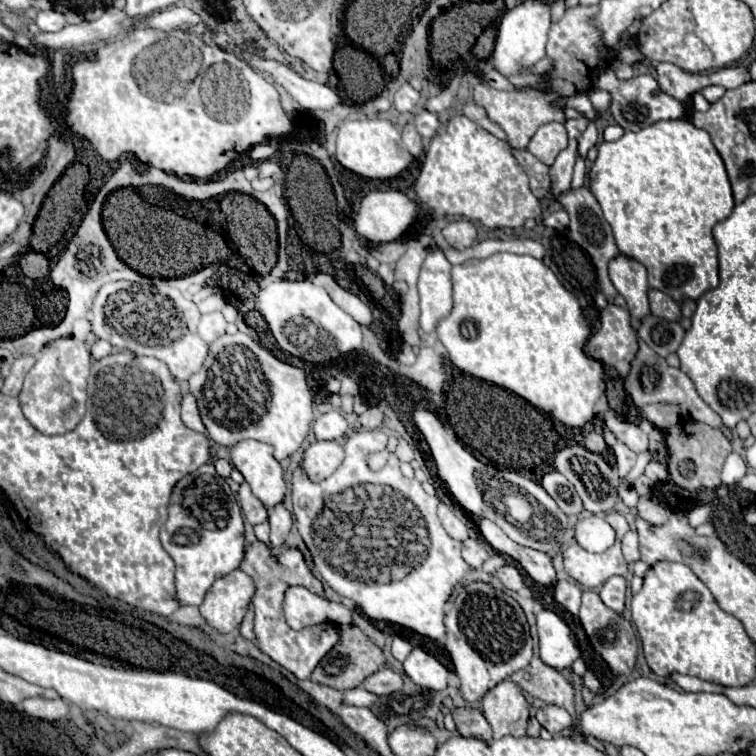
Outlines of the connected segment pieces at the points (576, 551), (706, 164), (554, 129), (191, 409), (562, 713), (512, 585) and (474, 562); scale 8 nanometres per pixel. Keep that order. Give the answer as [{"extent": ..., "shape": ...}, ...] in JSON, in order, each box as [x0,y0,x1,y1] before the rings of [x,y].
[{"extent":[564,513,630,589],"shape":[[[614,513],[614,531],[616,543],[604,553],[592,555],[578,547],[576,543],[564,549],[564,571],[588,589],[600,589],[612,575],[628,575],[628,563],[620,551],[620,541],[624,533],[630,529],[624,515]]]},{"extent":[590,119,734,303],"shape":[[[676,119],[676,121],[658,121],[658,123],[652,123],[640,131],[626,131],[620,139],[612,141],[612,143],[602,143],[598,147],[598,157],[596,161],[592,163],[590,167],[590,191],[592,195],[598,199],[600,207],[602,207],[602,213],[604,213],[604,219],[610,223],[612,227],[612,233],[614,233],[614,239],[616,239],[616,245],[620,249],[620,253],[624,257],[630,257],[638,263],[642,263],[648,271],[648,283],[652,289],[658,289],[658,291],[664,291],[666,295],[670,295],[672,299],[676,299],[676,303],[682,303],[682,299],[698,299],[702,293],[714,289],[718,285],[718,259],[716,259],[716,243],[712,239],[712,227],[722,221],[722,219],[728,219],[728,215],[732,213],[734,209],[734,197],[732,197],[732,189],[730,189],[730,181],[728,181],[728,175],[726,175],[726,169],[724,169],[724,163],[718,155],[718,151],[714,149],[712,141],[710,141],[710,135],[702,129],[696,129],[690,121],[684,121],[684,119]]]},{"extent":[528,123,568,165],"shape":[[[544,123],[528,143],[528,151],[536,155],[542,163],[552,165],[556,155],[568,145],[566,127],[562,123]]]},{"extent":[182,393,206,433],"shape":[[[186,393],[184,399],[182,399],[182,421],[184,421],[184,425],[188,429],[198,431],[198,433],[206,433],[206,427],[200,421],[200,413],[198,413],[198,407],[196,407],[196,399],[190,393]]]},{"extent":[536,705,572,733],"shape":[[[548,705],[548,709],[540,709],[536,713],[536,719],[550,733],[560,733],[560,731],[572,727],[572,717],[568,715],[568,711],[562,707],[554,707],[554,705]]]},{"extent":[496,565,524,591],"shape":[[[504,565],[504,567],[496,573],[496,577],[498,577],[500,583],[502,583],[506,589],[510,589],[510,591],[520,591],[520,589],[524,587],[522,575],[520,575],[520,571],[518,571],[514,565]]]},{"extent":[462,539,488,567],"shape":[[[466,539],[462,545],[462,557],[470,567],[480,567],[488,559],[488,553],[478,539]]]}]

